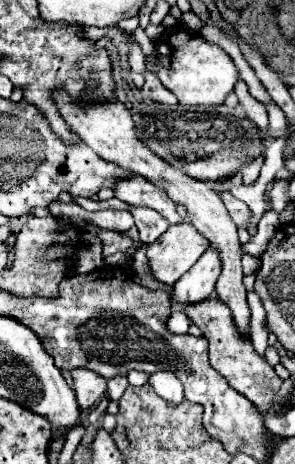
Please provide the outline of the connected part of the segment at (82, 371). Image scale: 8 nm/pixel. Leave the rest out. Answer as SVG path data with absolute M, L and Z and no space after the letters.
M74 368L72 378L74 378L72 388L82 410L94 406L98 398L106 392L106 380L96 372L88 372L88 368Z

